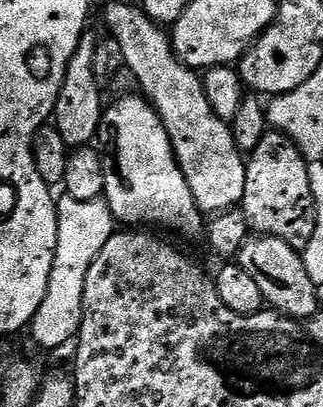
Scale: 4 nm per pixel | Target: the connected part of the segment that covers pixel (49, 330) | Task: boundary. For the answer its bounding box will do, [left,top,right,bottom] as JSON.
[29,195,117,349]

